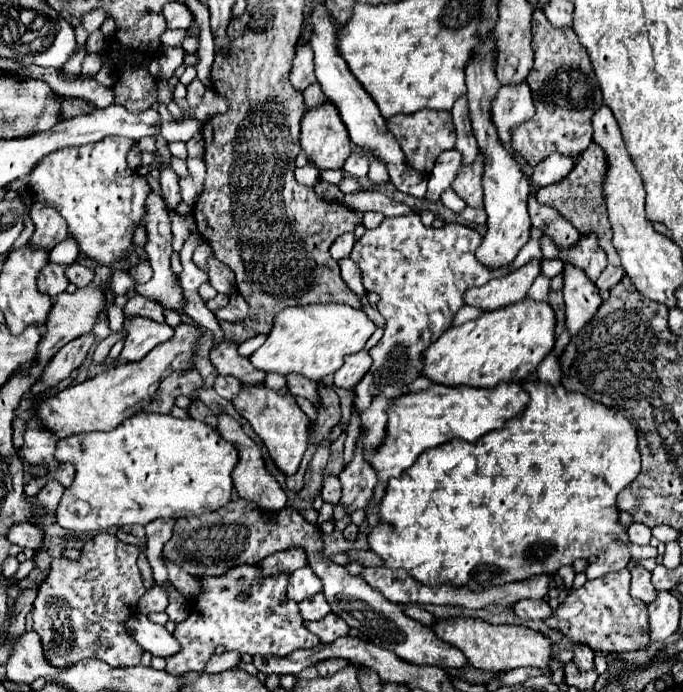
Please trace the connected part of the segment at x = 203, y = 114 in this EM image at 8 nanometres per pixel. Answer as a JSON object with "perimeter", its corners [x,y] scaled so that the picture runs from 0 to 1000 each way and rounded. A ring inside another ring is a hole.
{"perimeter":[[[306,127],[300,136],[297,136],[297,145],[291,147],[288,156],[274,156],[268,162],[268,171],[265,173],[274,173],[274,171],[283,171],[294,179],[300,179],[306,171],[318,168],[318,165],[327,165],[335,159],[335,147],[329,139],[321,139],[312,127]]]}

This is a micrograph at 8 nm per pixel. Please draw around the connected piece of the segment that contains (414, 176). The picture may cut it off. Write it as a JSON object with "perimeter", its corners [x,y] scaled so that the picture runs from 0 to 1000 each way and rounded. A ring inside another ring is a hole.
{"perimeter":[[[461,3],[461,14],[449,29],[458,38],[458,55],[455,55],[455,69],[461,75],[461,110],[464,118],[470,121],[473,136],[479,139],[479,145],[496,159],[496,168],[511,191],[511,199],[520,211],[531,214],[534,220],[543,220],[552,231],[558,231],[567,240],[567,251],[570,251],[570,263],[590,280],[608,283],[608,286],[619,286],[625,277],[625,254],[611,249],[608,243],[602,243],[593,231],[593,223],[584,211],[584,205],[575,199],[575,194],[570,194],[570,185],[564,179],[564,171],[558,168],[552,150],[546,147],[546,142],[540,142],[540,136],[531,130],[531,124],[517,113],[517,107],[508,98],[508,90],[493,78],[493,69],[488,69],[488,61],[493,55],[493,43],[488,38],[488,26],[479,17],[476,6]]]}

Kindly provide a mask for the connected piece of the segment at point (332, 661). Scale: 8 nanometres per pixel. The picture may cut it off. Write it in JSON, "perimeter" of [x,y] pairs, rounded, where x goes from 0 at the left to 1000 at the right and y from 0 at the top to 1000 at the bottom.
{"perimeter":[[[482,951],[476,957],[467,957],[461,965],[467,968],[467,977],[485,977],[485,974],[496,971],[499,965],[505,965],[508,960],[514,960],[514,957],[502,954],[502,951]]]}

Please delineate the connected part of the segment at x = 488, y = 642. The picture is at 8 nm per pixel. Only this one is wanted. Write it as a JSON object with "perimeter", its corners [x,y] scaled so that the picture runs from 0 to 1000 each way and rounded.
{"perimeter":[[[654,893],[637,899],[631,908],[646,925],[672,936],[684,948],[684,954],[704,968],[728,971],[760,962],[786,962],[786,965],[807,962],[807,925],[769,905],[716,902],[701,893]]]}

